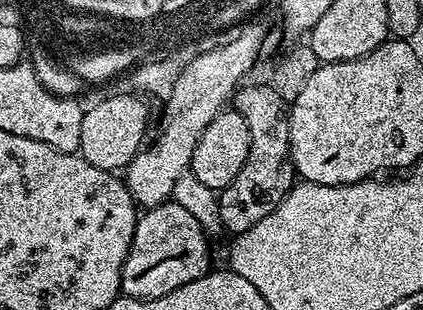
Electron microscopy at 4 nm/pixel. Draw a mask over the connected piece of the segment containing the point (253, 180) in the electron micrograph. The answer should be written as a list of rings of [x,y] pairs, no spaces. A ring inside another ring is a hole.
[[[255,83],[252,87],[240,86],[233,96],[234,110],[240,111],[245,117],[251,140],[249,157],[245,157],[241,173],[237,173],[237,177],[233,177],[233,181],[229,181],[229,185],[218,192],[219,225],[231,237],[253,229],[257,221],[269,217],[269,213],[273,213],[279,202],[291,192],[297,179],[295,162],[291,159],[289,104],[274,87],[263,83]]]

